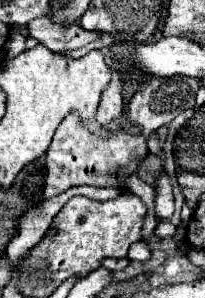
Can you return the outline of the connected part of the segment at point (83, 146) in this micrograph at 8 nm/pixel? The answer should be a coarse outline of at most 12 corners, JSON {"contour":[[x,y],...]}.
{"contour":[[76,112],[44,157],[43,200],[72,186],[124,186],[142,134],[88,132]]}

